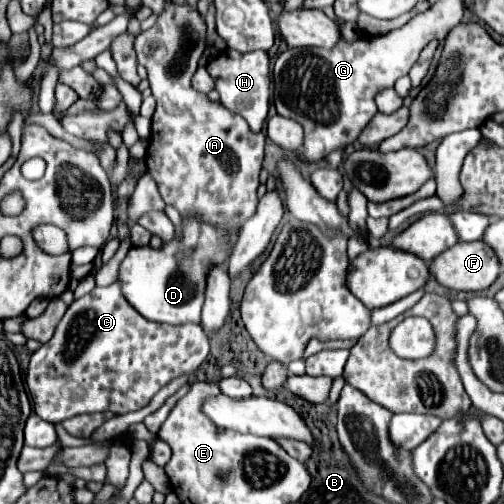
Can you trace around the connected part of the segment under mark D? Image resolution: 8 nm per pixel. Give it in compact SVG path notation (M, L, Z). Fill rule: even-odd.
M195 214L183 216L181 224L181 234L175 232L171 242L163 242L161 248L133 246L119 266L117 282L121 284L125 300L153 322L199 324L209 270L227 262L239 238L239 228L227 230L225 226L211 226Z

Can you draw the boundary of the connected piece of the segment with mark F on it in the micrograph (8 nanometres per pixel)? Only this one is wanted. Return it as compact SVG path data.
M483 240L459 242L455 246L451 246L447 252L439 254L437 260L431 260L429 268L441 286L451 288L451 290L463 290L463 292L481 292L481 290L489 288L501 274L501 264L499 264L495 250L489 244L485 244Z

